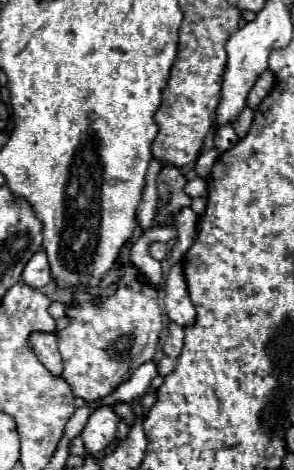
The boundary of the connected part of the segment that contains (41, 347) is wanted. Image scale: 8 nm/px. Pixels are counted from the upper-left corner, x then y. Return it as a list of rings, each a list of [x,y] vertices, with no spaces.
[[[34,334],[30,336],[30,344],[38,356],[38,360],[44,364],[44,368],[52,376],[62,376],[62,356],[58,352],[56,334]]]

